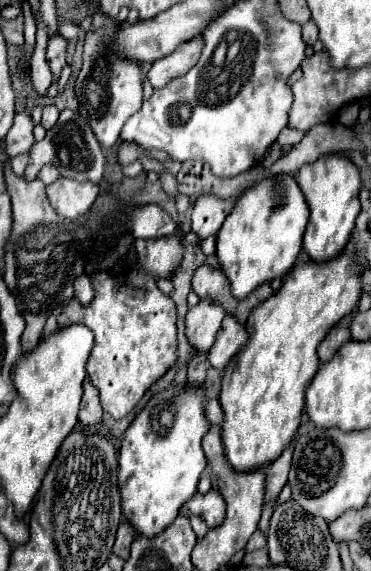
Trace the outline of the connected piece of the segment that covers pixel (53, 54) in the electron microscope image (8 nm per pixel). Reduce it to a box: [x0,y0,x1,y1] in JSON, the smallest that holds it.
[46,36,66,82]

